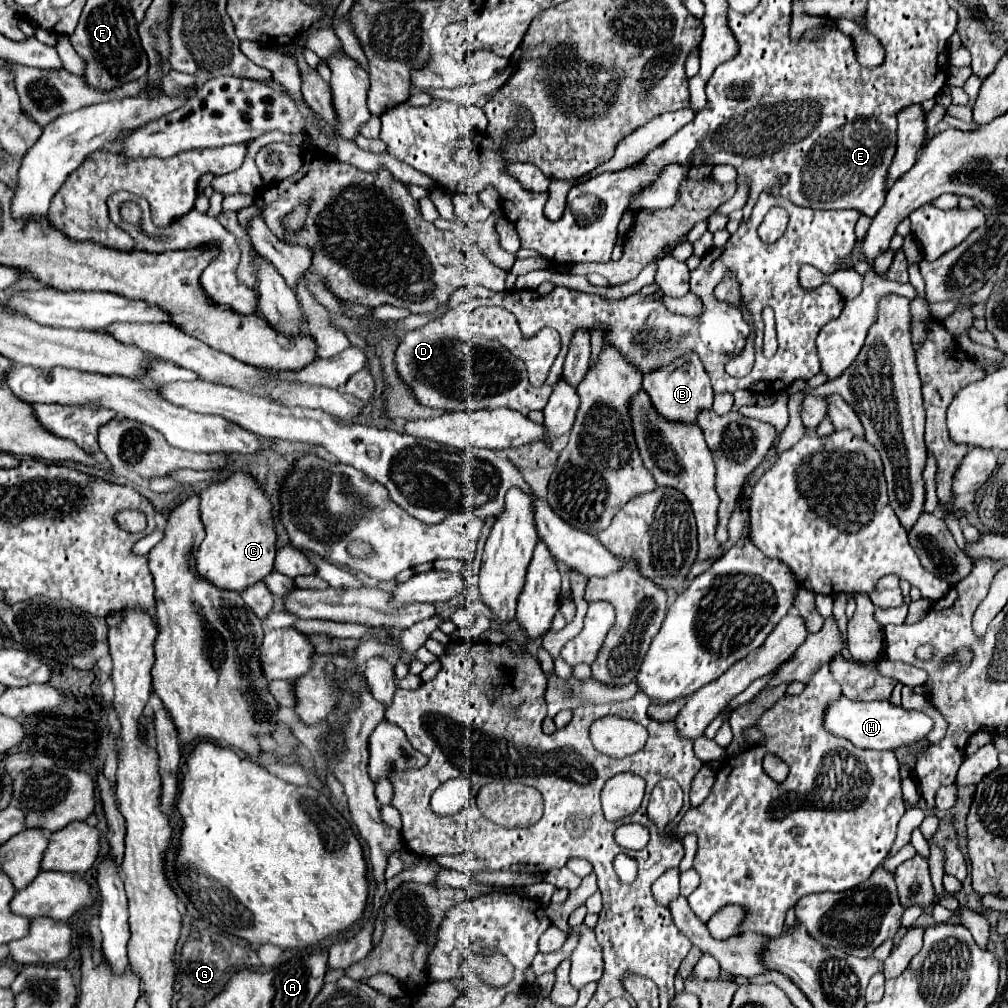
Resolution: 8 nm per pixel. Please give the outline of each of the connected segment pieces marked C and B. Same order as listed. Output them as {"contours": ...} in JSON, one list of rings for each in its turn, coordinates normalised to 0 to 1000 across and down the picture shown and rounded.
{"contours":[[[[230,470],[224,478],[212,480],[198,490],[198,512],[204,534],[198,540],[194,567],[214,583],[242,587],[246,581],[260,577],[272,562],[274,526],[268,510],[268,498],[254,476],[246,470]]],[[[677,353],[669,361],[661,365],[653,365],[653,369],[641,371],[637,377],[639,389],[645,393],[649,407],[663,419],[677,419],[677,421],[690,421],[694,409],[706,405],[708,389],[704,383],[704,375],[700,373],[696,359],[692,353]]]]}

